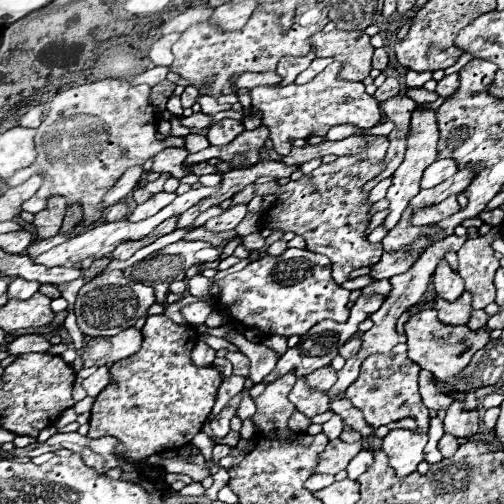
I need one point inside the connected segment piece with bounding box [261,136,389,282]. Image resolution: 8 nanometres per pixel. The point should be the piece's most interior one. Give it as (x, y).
(331, 211)

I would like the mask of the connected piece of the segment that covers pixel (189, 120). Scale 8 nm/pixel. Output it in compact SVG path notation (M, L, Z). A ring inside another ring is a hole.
M195 112L195 114L191 114L191 116L181 118L181 124L187 126L187 128L203 130L203 128L207 128L207 126L211 124L211 116L207 116L207 114L203 114L203 112Z

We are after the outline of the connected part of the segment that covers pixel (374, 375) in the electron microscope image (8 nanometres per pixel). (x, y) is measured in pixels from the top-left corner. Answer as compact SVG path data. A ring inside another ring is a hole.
M397 344L391 352L371 354L369 358L365 358L359 378L345 390L345 396L353 402L355 408L363 412L365 422L373 428L387 426L393 420L411 416L417 420L415 432L427 432L429 430L429 410L425 408L421 394L419 394L419 386L417 386L419 372L421 368L407 356L407 346Z

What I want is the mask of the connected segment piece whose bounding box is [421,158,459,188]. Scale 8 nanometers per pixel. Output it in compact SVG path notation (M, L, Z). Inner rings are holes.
M449 158L447 160L435 160L423 174L421 178L421 188L433 188L437 184L441 184L443 180L451 178L457 172L457 164L453 164Z

